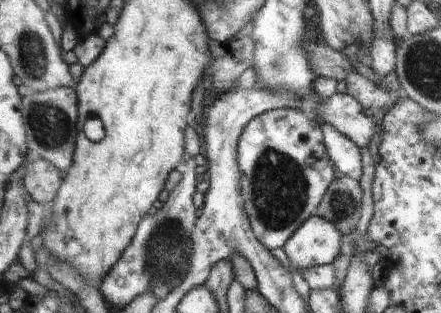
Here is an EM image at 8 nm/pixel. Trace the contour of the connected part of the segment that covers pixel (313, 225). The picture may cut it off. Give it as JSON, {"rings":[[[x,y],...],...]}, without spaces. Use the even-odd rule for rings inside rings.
{"rings":[[[314,215],[306,220],[296,233],[293,233],[293,237],[285,243],[283,251],[295,269],[333,264],[336,257],[343,251],[340,247],[342,236],[343,234],[337,231],[335,223],[325,222],[323,218]]]}

